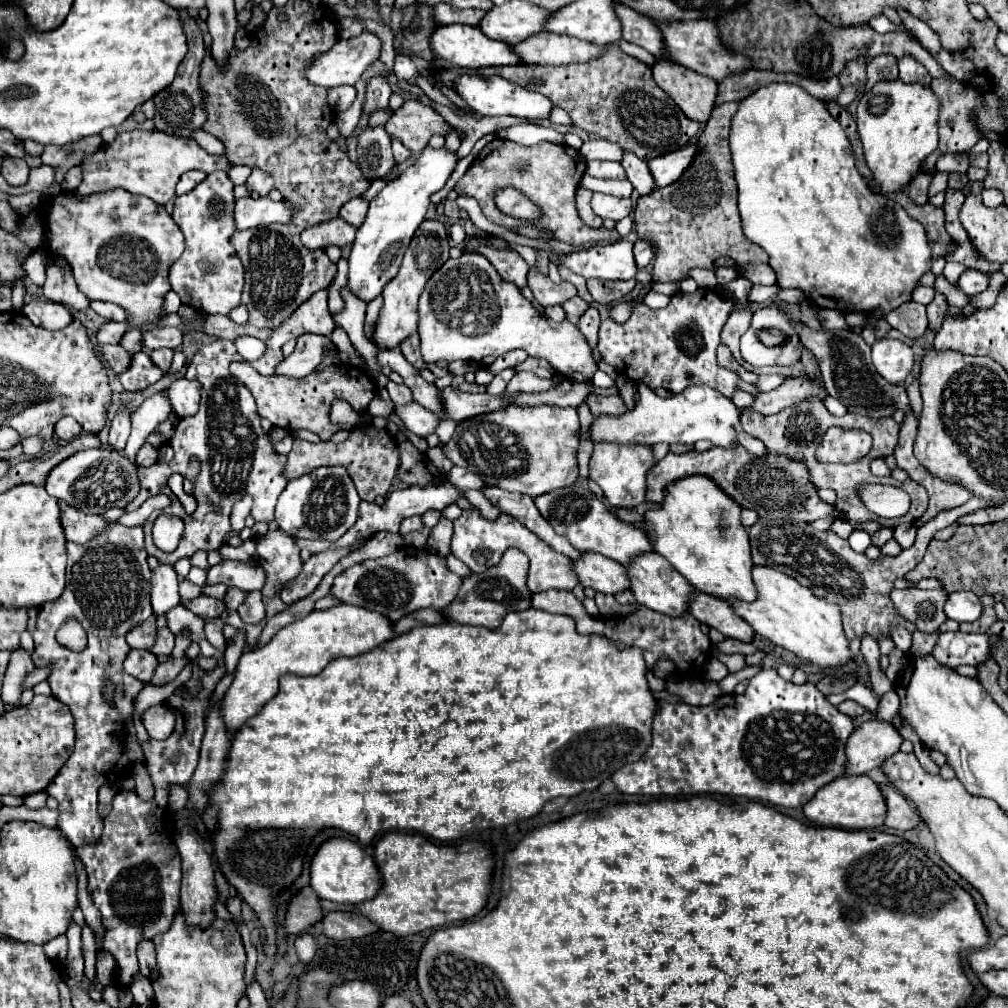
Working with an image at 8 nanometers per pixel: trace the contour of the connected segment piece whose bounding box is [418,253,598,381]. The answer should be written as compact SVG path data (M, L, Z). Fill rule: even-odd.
M464 253L458 259L448 259L426 283L420 295L420 351L426 363L444 359L448 363L460 359L482 367L492 365L500 355L512 349L524 349L530 357L546 359L554 371L572 377L574 381L590 381L598 365L592 349L582 339L582 333L570 321L556 323L544 317L520 293L514 283L504 281L492 263L480 253ZM462 325L478 325L488 331L466 335Z

